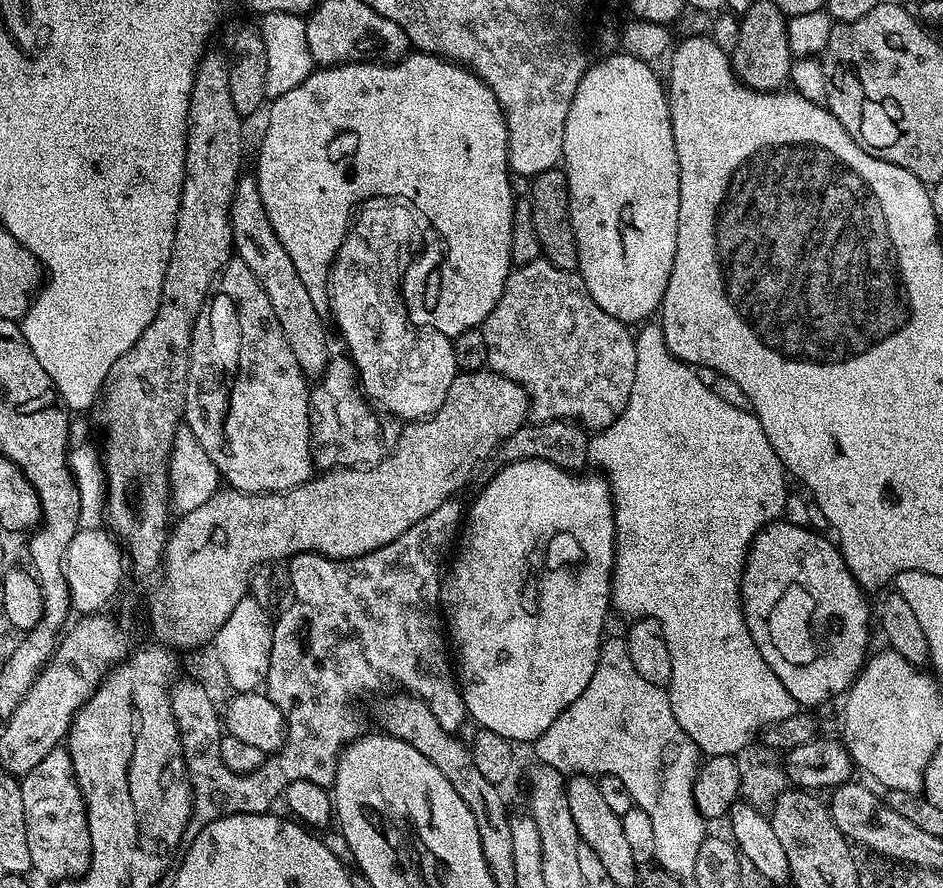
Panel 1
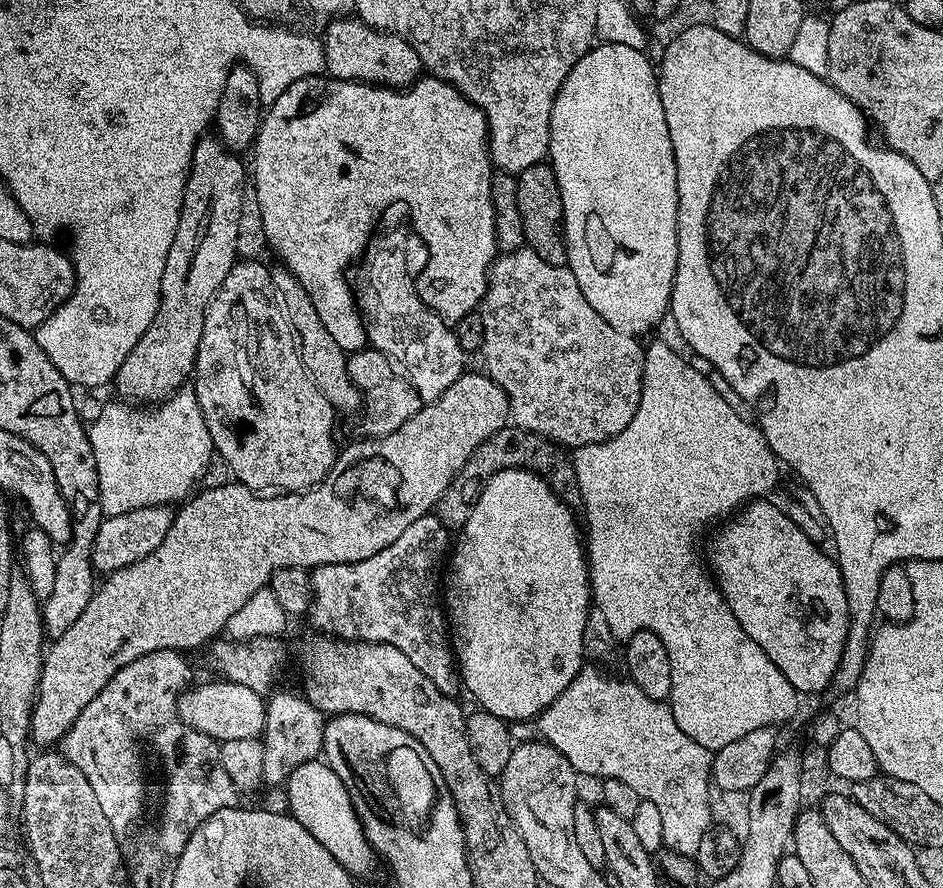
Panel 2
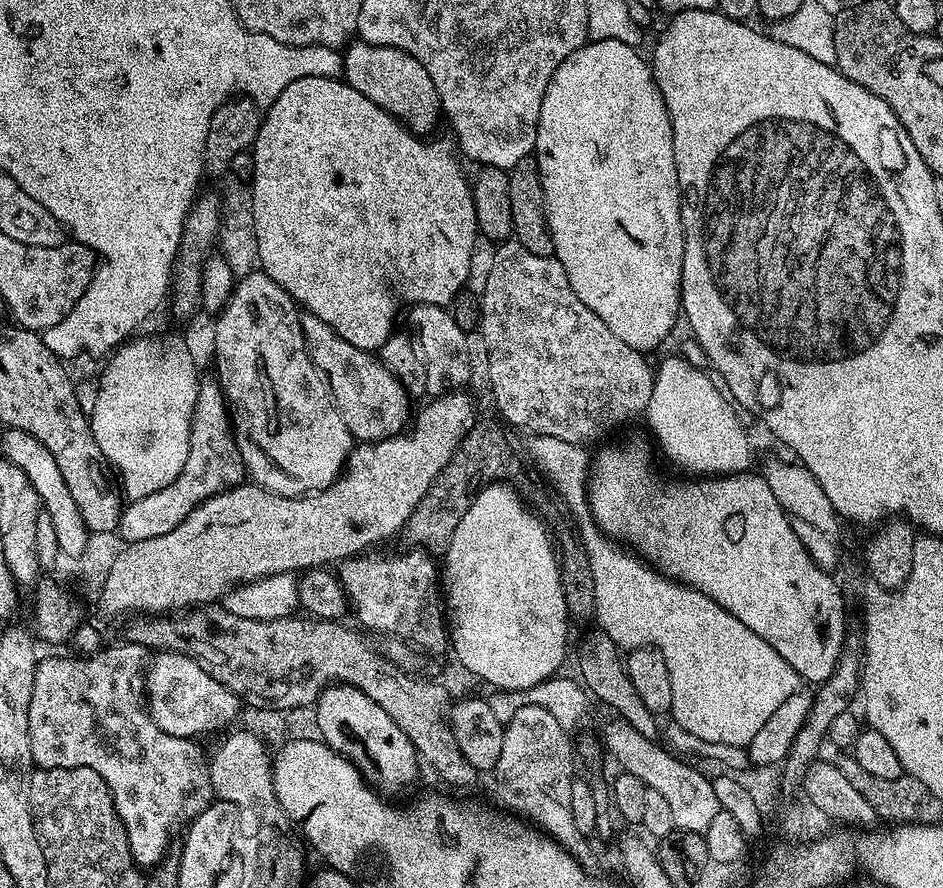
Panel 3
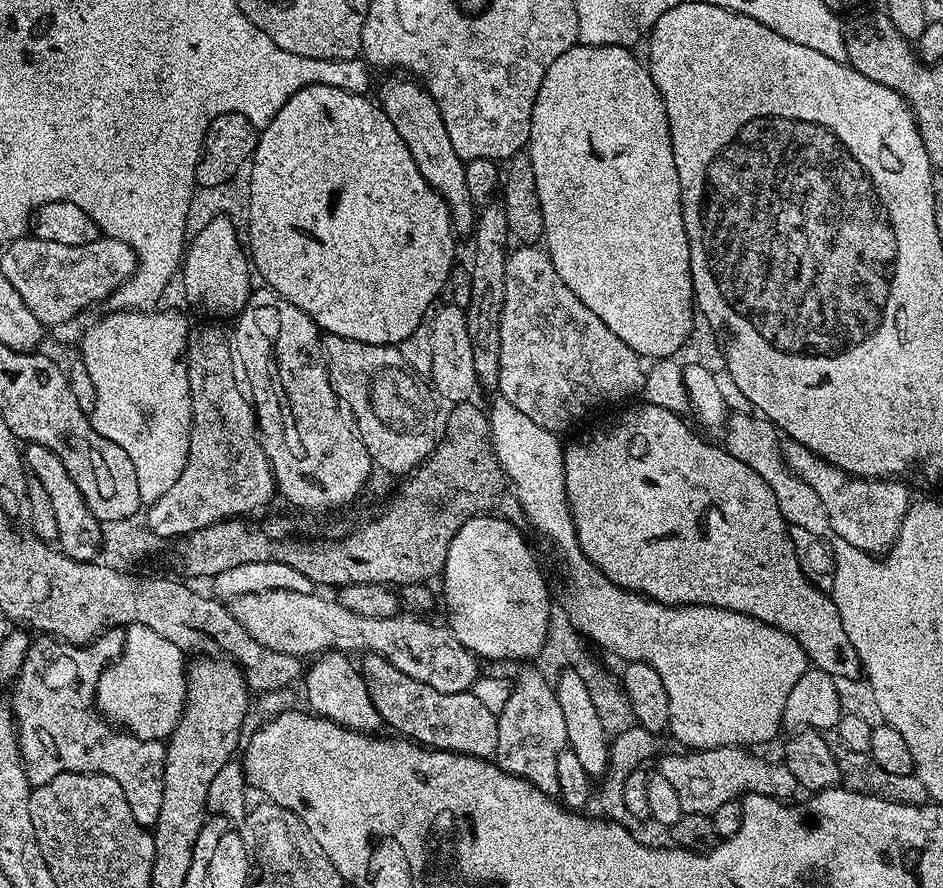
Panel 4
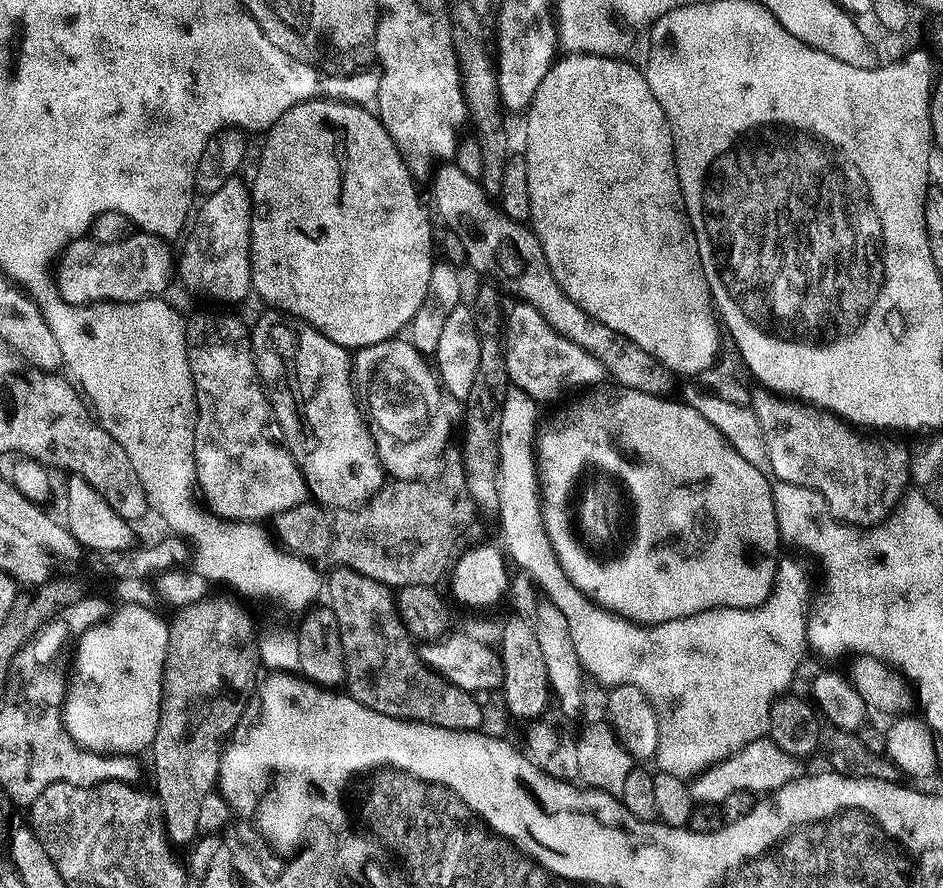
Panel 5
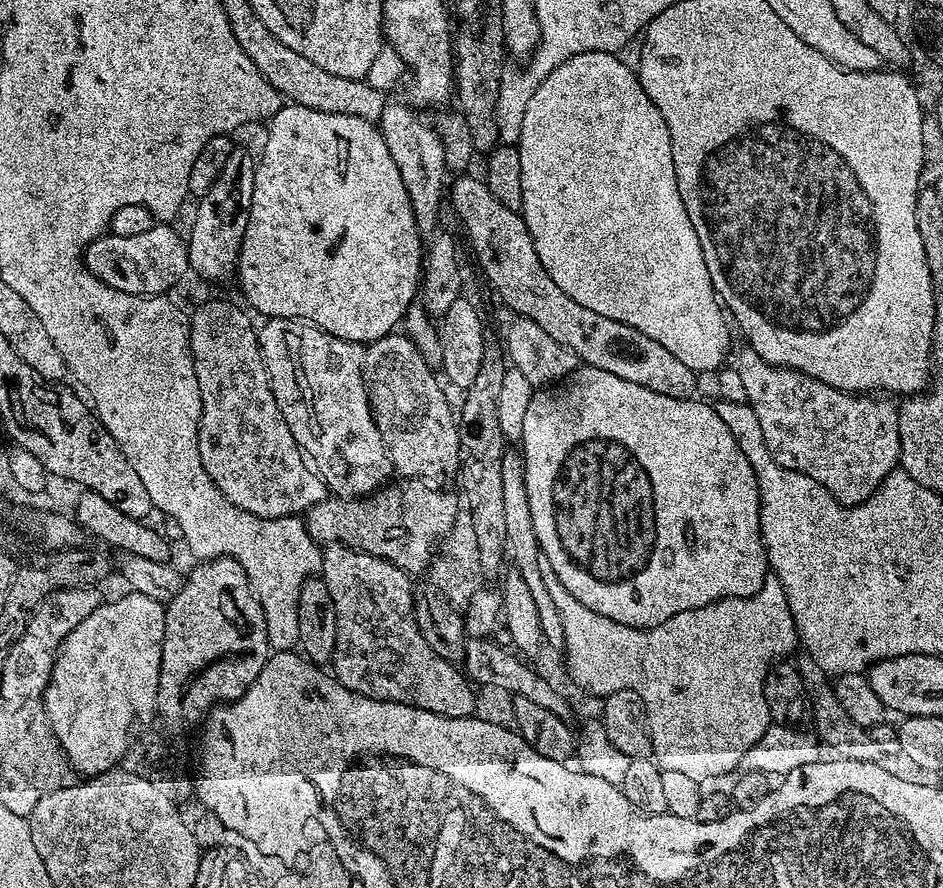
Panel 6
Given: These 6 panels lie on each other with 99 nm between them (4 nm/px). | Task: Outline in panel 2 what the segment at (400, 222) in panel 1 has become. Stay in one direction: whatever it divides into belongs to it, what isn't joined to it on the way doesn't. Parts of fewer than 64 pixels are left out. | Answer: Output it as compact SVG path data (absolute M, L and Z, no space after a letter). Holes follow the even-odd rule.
M411 227L388 228L384 233L373 235L369 245L364 250L354 268L354 295L356 306L360 309L360 316L364 320L364 329L368 335L368 343L373 348L381 347L396 356L405 355L406 362L414 374L416 384L422 390L421 401L436 400L458 377L464 375L466 353L458 344L456 334L451 335L441 327L440 321L424 311L422 298L416 289L413 273L408 273L408 256L404 252L420 252L422 241Z

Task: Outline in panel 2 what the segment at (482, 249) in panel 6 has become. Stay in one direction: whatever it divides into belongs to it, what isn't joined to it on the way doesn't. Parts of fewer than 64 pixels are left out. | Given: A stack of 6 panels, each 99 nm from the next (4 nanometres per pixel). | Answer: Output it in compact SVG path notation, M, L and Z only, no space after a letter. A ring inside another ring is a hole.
M351 15L331 20L322 33L324 41L324 72L333 80L359 80L366 84L379 84L385 88L407 89L416 83L425 71L414 46L392 32L371 28L366 22Z

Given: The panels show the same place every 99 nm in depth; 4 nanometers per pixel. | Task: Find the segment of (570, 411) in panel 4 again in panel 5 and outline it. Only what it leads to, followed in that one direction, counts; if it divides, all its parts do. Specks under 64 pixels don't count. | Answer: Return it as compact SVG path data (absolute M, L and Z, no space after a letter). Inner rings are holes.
M523 302L513 303L513 308L510 307L506 312L506 327L504 329L504 349L506 350L506 370L508 371L508 378L511 384L511 387L521 388L524 391L525 396L528 396L531 400L539 402L541 405L548 404L551 400L556 400L559 398L563 392L572 392L575 388L584 388L587 389L589 386L596 386L600 379L605 379L606 373L604 367L598 362L598 358L594 358L594 354L590 354L578 346L574 342L570 342L570 338L566 338L562 334L558 334L558 330L554 330L554 326L550 326L550 322L546 322L546 318L542 318L542 314L538 314L538 310L534 310L534 306L525 304Z

